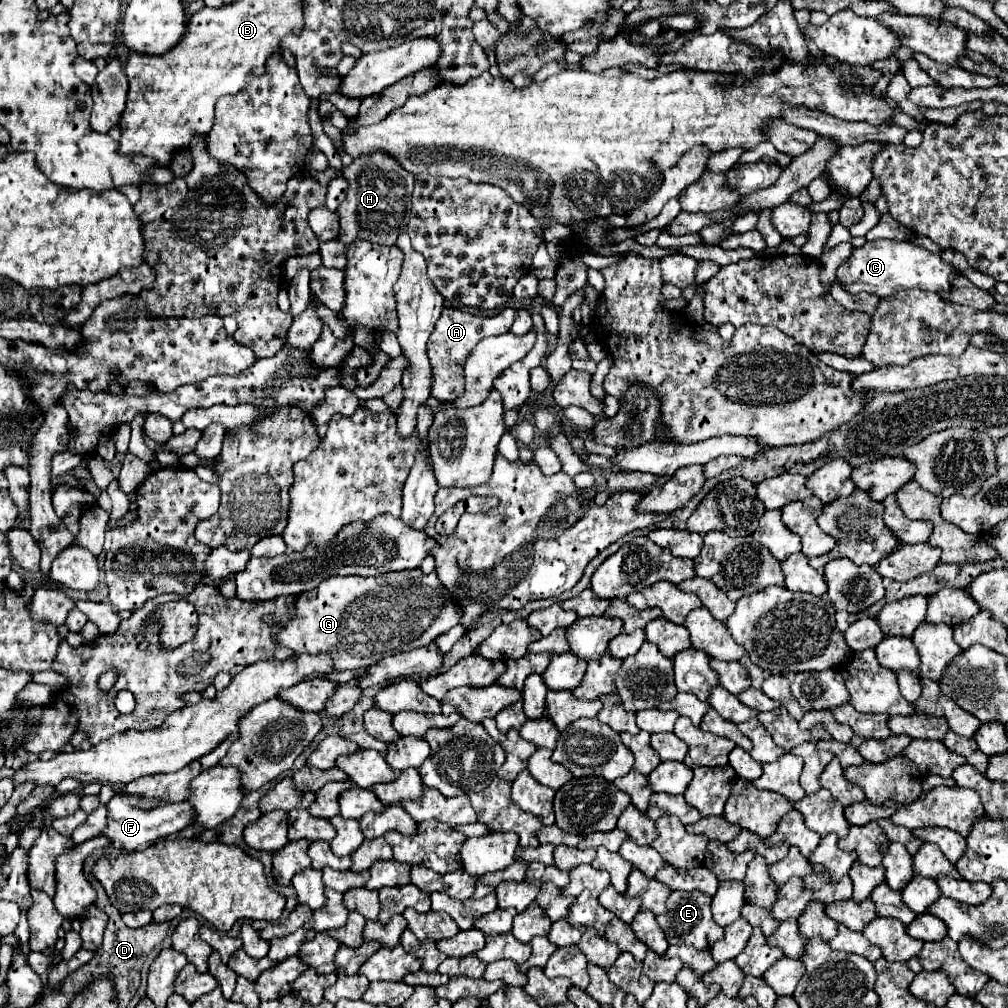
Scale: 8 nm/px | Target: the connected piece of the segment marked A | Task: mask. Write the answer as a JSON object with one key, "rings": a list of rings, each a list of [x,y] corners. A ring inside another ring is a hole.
{"rings":[[[446,307],[436,321],[436,327],[428,339],[428,359],[434,371],[434,383],[432,383],[432,397],[436,399],[456,399],[464,393],[464,363],[468,353],[474,349],[476,343],[480,343],[488,333],[508,333],[512,327],[512,321],[516,317],[514,307],[504,307],[494,317],[478,317],[468,311],[450,309]]]}

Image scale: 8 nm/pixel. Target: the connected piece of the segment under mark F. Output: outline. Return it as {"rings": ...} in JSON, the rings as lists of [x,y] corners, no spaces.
{"rings":[[[114,795],[108,803],[108,827],[102,831],[102,835],[108,835],[112,839],[112,847],[116,849],[144,849],[152,843],[156,843],[160,837],[178,833],[192,825],[196,821],[196,811],[190,801],[180,801],[180,803],[160,803],[158,807],[144,809],[140,807],[142,795]]]}

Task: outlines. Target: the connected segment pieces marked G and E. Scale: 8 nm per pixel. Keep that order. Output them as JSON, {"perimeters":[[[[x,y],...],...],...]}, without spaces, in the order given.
{"perimeters":[[[[410,569],[410,571],[398,571],[398,573],[378,575],[378,577],[356,577],[356,575],[330,577],[330,579],[324,579],[310,593],[304,593],[302,597],[298,597],[296,617],[280,629],[280,633],[276,635],[276,641],[280,645],[290,647],[294,655],[300,655],[304,651],[328,653],[332,655],[336,669],[344,671],[344,669],[358,669],[362,665],[374,665],[388,655],[424,647],[432,643],[438,635],[458,625],[460,617],[462,617],[462,609],[458,607],[450,591],[440,583],[436,571],[432,571],[430,575],[424,575],[422,569]]],[[[672,891],[668,901],[666,901],[666,913],[656,917],[660,929],[666,935],[666,941],[670,945],[692,945],[700,951],[702,949],[712,949],[712,945],[722,939],[724,929],[720,925],[716,925],[716,921],[712,919],[710,903],[712,903],[712,899],[704,893],[700,893],[700,891],[692,891],[692,893]]]]}

